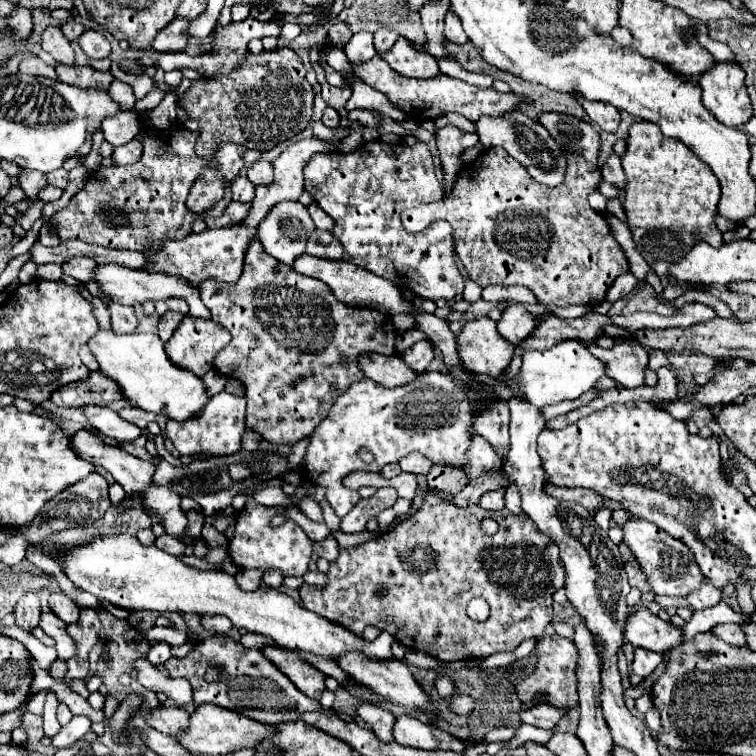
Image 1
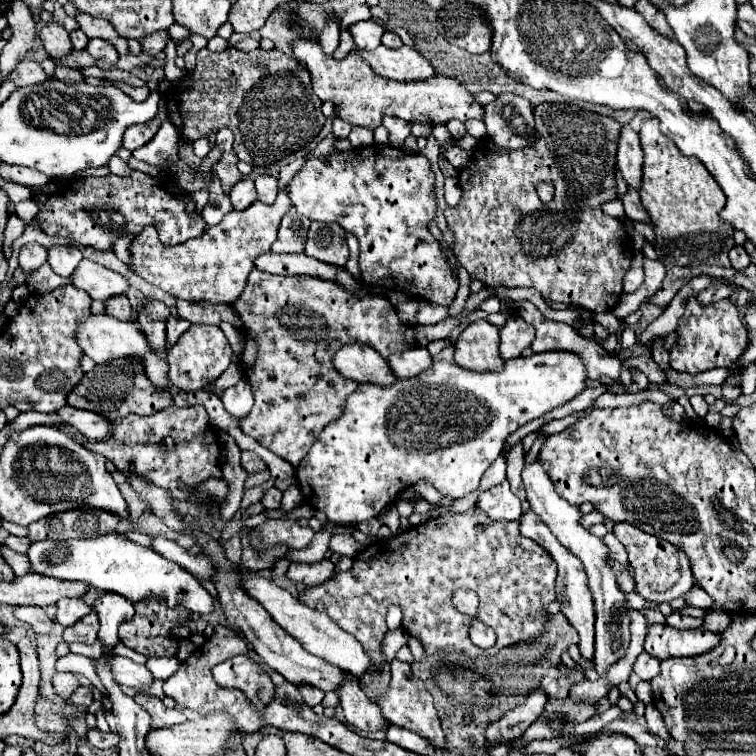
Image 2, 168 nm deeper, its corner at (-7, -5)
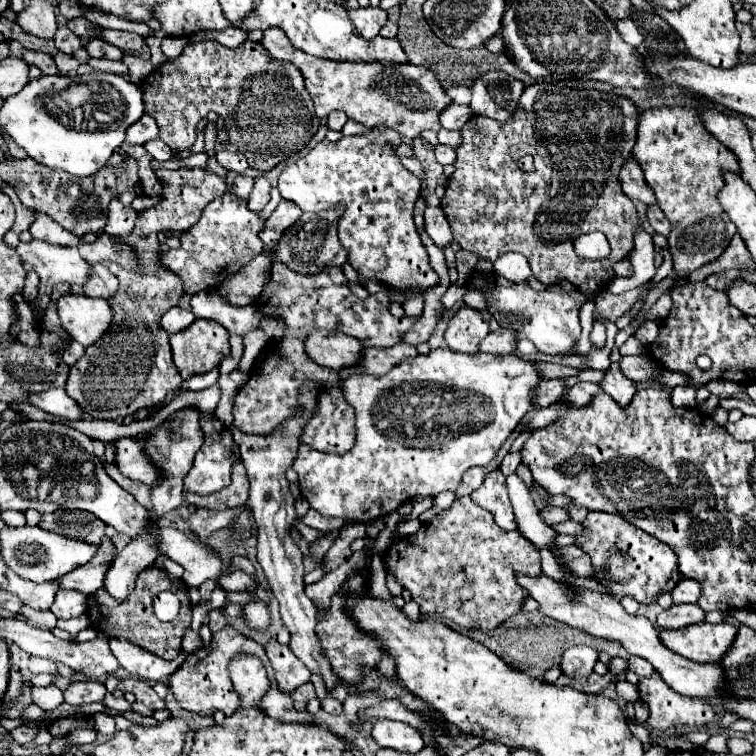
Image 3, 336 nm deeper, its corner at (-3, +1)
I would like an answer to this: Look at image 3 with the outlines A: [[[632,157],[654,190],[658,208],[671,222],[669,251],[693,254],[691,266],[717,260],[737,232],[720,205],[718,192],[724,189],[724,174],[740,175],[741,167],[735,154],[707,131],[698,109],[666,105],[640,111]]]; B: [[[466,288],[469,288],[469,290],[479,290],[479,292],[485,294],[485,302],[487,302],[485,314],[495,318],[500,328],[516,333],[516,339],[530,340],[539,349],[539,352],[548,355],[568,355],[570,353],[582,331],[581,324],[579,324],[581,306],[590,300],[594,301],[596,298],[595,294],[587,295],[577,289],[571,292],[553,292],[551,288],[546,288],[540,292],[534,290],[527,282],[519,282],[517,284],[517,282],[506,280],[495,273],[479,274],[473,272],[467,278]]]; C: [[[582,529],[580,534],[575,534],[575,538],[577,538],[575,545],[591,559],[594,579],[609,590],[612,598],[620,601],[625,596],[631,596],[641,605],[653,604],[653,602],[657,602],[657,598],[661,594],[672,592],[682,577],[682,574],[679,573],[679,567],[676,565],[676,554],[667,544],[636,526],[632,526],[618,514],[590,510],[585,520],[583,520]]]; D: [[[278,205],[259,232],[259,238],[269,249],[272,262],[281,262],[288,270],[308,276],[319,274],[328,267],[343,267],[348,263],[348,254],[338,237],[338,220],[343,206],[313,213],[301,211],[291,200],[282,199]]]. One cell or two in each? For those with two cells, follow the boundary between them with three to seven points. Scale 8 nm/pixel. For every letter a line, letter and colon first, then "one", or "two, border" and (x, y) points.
A: one
B: one
C: one
D: two, border (303, 211), (276, 239), (269, 250)

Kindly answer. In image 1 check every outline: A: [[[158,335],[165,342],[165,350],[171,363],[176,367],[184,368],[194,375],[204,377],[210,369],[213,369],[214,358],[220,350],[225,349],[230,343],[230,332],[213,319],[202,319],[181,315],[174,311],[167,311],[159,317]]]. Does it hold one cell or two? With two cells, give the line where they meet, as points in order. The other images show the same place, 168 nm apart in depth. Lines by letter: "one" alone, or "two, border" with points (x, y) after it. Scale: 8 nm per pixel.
A: two, border (185, 315), (175, 329), (167, 342)

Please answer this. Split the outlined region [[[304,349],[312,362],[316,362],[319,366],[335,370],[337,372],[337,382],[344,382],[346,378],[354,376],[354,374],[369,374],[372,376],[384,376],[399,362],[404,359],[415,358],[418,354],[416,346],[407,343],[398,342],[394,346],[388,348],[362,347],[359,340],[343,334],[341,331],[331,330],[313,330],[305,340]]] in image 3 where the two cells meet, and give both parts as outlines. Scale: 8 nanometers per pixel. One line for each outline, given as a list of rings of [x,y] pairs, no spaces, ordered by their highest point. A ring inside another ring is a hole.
[[[321,329],[313,330],[307,336],[304,349],[312,362],[336,372],[356,363],[363,351],[361,342],[352,336],[341,331]]]
[[[398,342],[388,348],[363,347],[360,358],[351,366],[342,367],[337,372],[337,382],[344,382],[354,374],[384,376],[404,359],[415,358],[417,347]]]

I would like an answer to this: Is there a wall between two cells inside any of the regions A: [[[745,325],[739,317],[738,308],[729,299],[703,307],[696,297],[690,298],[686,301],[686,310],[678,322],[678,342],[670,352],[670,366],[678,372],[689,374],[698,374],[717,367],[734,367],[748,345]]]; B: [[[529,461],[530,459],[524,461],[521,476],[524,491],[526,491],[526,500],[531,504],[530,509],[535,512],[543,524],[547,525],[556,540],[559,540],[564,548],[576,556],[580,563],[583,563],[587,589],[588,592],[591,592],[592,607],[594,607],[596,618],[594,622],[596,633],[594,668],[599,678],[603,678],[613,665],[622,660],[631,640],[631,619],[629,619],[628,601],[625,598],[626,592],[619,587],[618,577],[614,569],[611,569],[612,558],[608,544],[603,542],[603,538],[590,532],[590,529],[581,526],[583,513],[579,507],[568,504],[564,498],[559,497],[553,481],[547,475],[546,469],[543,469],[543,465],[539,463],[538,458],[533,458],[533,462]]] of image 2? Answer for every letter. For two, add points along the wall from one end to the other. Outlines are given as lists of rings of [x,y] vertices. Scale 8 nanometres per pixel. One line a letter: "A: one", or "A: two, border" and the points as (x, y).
A: one
B: one

